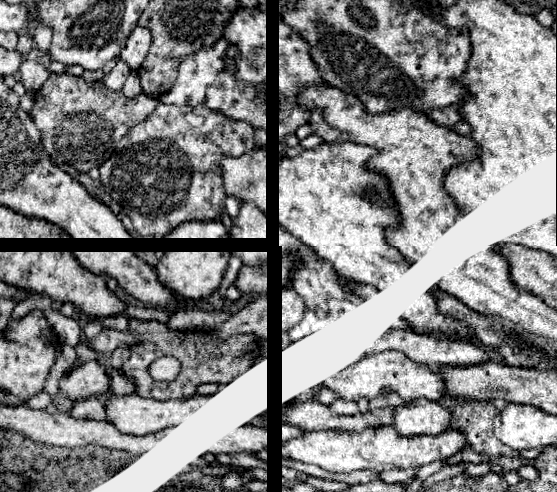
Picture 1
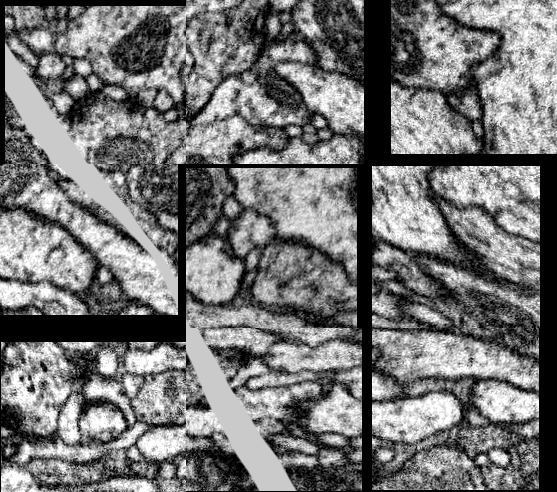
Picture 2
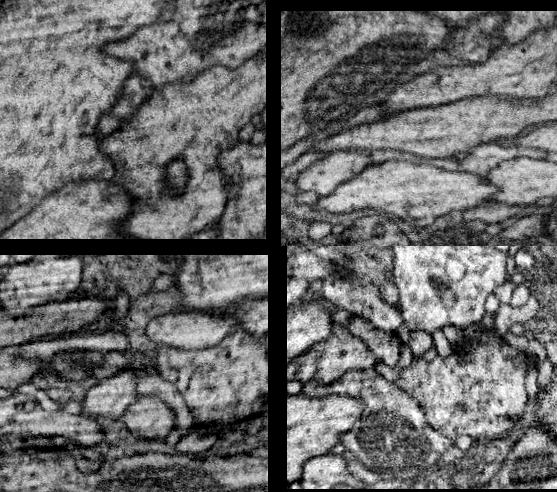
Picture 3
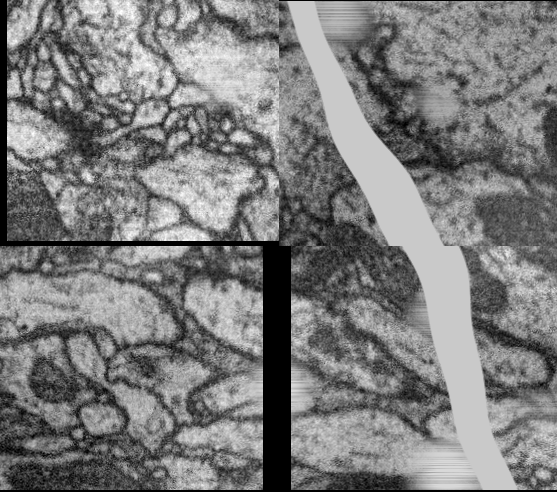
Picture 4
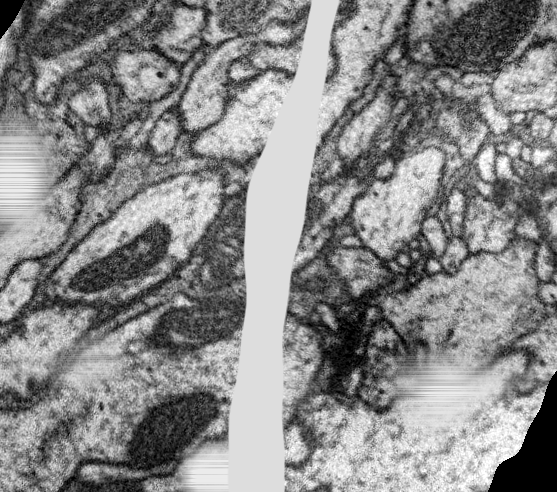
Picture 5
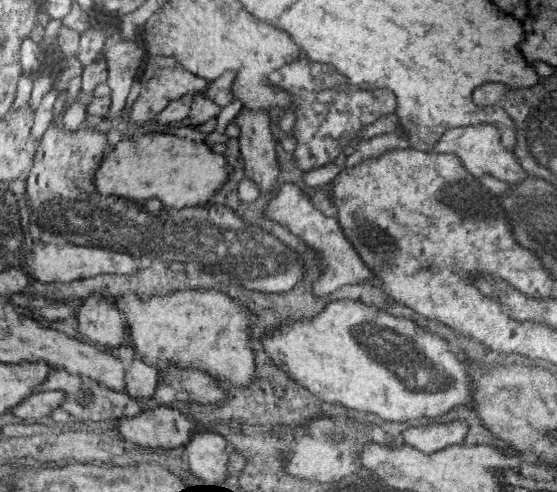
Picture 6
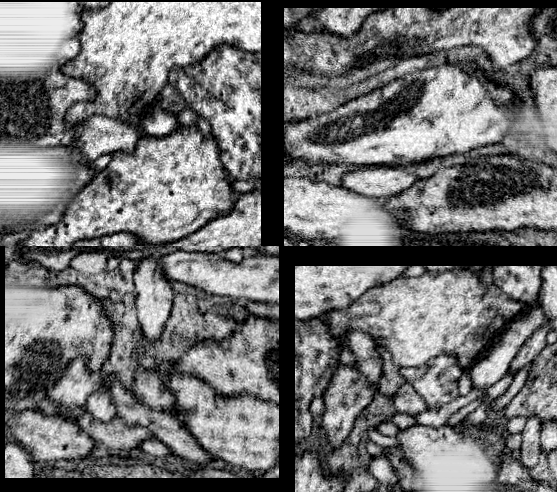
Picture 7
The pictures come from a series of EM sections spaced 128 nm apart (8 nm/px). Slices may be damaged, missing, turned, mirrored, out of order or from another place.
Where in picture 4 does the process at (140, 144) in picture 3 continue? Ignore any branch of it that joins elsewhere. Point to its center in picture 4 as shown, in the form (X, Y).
(286, 100)

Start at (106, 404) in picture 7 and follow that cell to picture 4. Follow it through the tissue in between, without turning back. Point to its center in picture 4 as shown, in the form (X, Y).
(107, 347)

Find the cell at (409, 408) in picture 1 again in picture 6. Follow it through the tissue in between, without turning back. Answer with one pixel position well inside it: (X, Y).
(180, 385)

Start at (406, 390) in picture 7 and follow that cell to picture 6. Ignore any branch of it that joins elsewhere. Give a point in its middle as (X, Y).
(177, 111)

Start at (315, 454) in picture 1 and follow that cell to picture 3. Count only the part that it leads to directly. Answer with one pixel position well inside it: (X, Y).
(416, 193)

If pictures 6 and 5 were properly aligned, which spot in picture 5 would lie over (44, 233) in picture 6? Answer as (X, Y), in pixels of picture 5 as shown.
(437, 71)

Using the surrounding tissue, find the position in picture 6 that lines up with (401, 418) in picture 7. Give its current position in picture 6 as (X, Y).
(185, 127)

